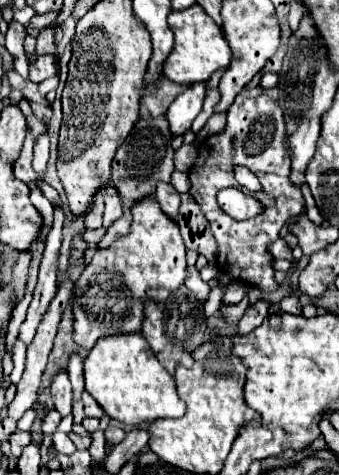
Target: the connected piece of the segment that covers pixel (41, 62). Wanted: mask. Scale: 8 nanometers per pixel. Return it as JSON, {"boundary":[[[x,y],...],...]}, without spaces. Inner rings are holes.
{"boundary":[[[48,54],[48,56],[38,56],[34,64],[30,64],[30,74],[28,74],[28,80],[34,82],[34,84],[40,84],[44,82],[46,78],[54,76],[56,74],[56,64],[54,64],[54,56]]]}

